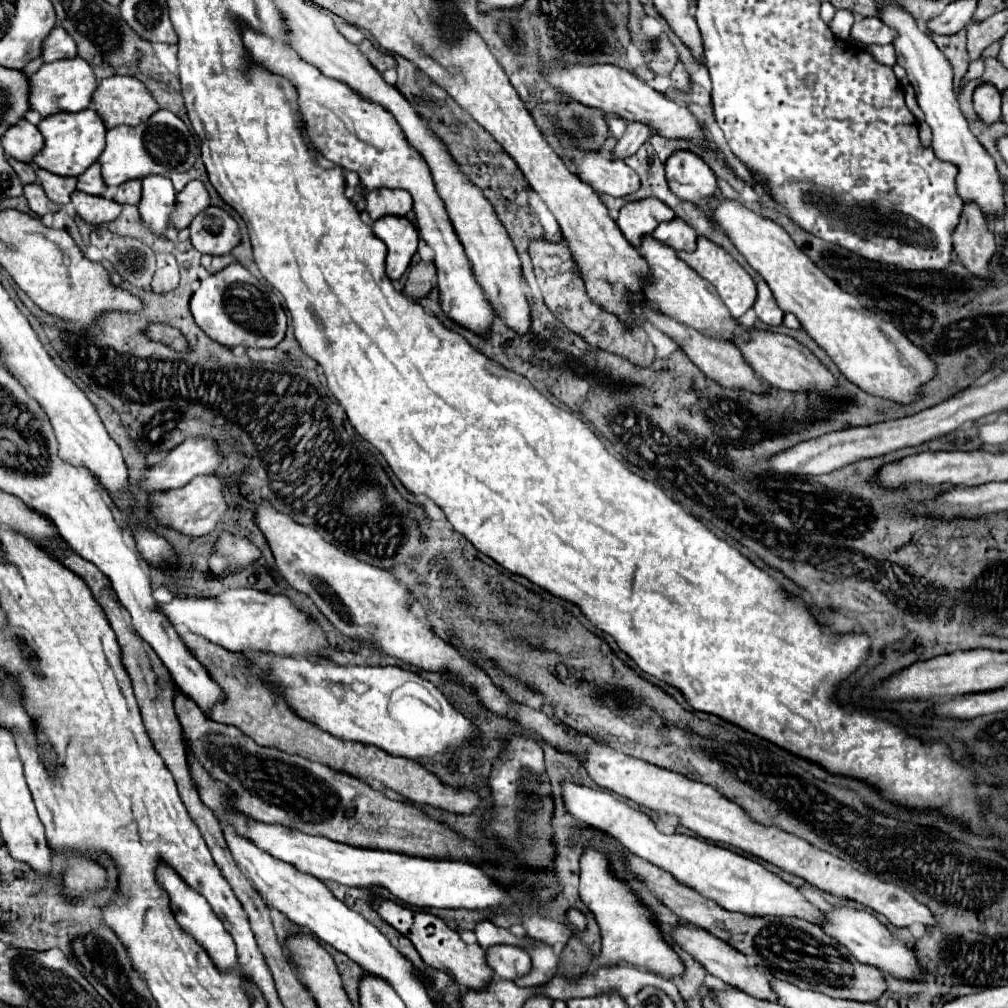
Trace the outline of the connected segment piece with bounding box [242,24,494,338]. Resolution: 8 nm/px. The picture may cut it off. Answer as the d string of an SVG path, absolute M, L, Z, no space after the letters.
M244 24L242 44L250 56L250 64L266 66L268 72L280 74L282 78L294 84L302 124L316 152L320 152L326 160L332 160L334 164L342 166L344 170L356 172L366 190L402 188L410 192L414 200L414 218L418 234L434 250L440 306L444 316L478 336L490 336L494 320L492 306L484 300L484 294L474 278L472 264L466 258L464 248L444 208L444 202L436 192L426 160L422 160L422 156L408 144L394 116L380 104L374 104L364 96L358 96L358 92L354 92L346 84L318 72L318 68L302 60L302 56L298 56L288 44L272 40Z

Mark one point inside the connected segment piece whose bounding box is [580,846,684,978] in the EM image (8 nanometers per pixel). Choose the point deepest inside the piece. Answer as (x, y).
(630, 931)

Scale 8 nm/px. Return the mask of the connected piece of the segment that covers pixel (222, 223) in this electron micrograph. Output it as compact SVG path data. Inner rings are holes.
M214 206L196 214L188 230L192 246L202 254L228 254L240 242L236 220L228 212Z

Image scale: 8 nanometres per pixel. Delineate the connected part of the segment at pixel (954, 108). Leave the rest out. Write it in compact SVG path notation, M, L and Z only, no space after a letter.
M884 6L880 8L880 18L886 26L898 32L894 40L898 64L906 70L912 88L916 90L916 100L926 114L926 122L932 130L932 150L936 158L950 162L958 168L956 176L956 190L964 202L974 202L980 206L988 220L1002 218L1006 214L1006 200L1004 200L1004 184L1000 172L996 168L994 158L982 148L976 136L968 128L968 120L960 112L954 86L952 86L952 66L948 64L942 50L932 42L932 38L918 28L918 22L912 14L900 10L898 6Z

